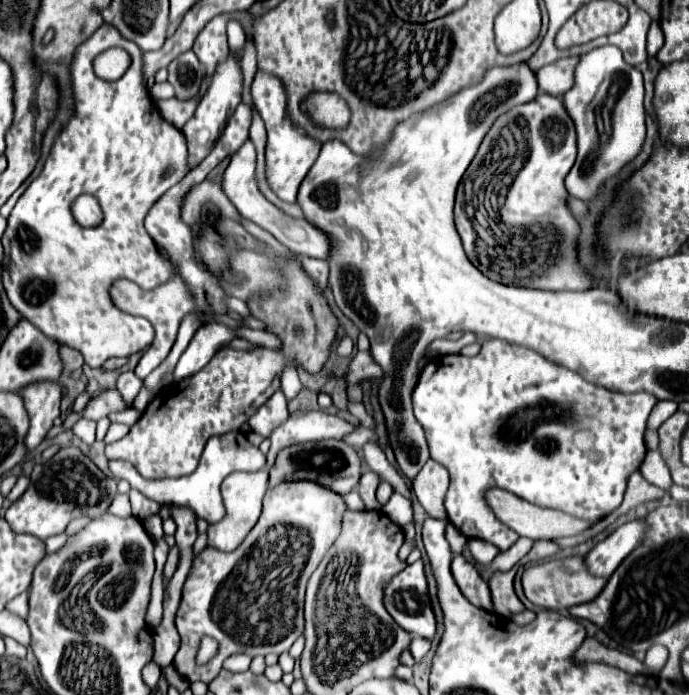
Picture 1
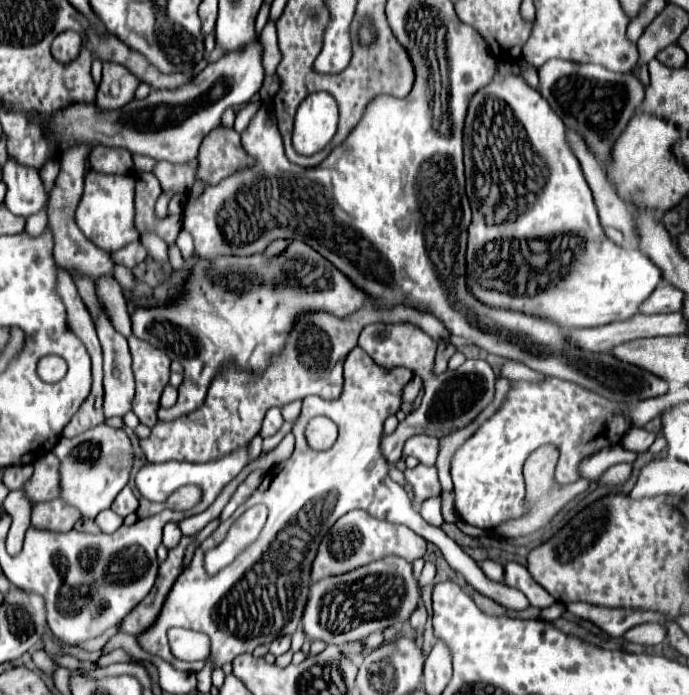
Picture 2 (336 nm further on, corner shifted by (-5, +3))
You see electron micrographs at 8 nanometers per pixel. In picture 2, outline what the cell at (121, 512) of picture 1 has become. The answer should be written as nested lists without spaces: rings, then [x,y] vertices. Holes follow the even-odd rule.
[[[124,487],[124,489],[116,495],[116,499],[114,499],[114,503],[112,503],[112,511],[118,513],[120,517],[126,517],[126,515],[134,513],[136,509],[138,509],[138,499],[134,497],[134,493],[132,493],[130,487]]]

